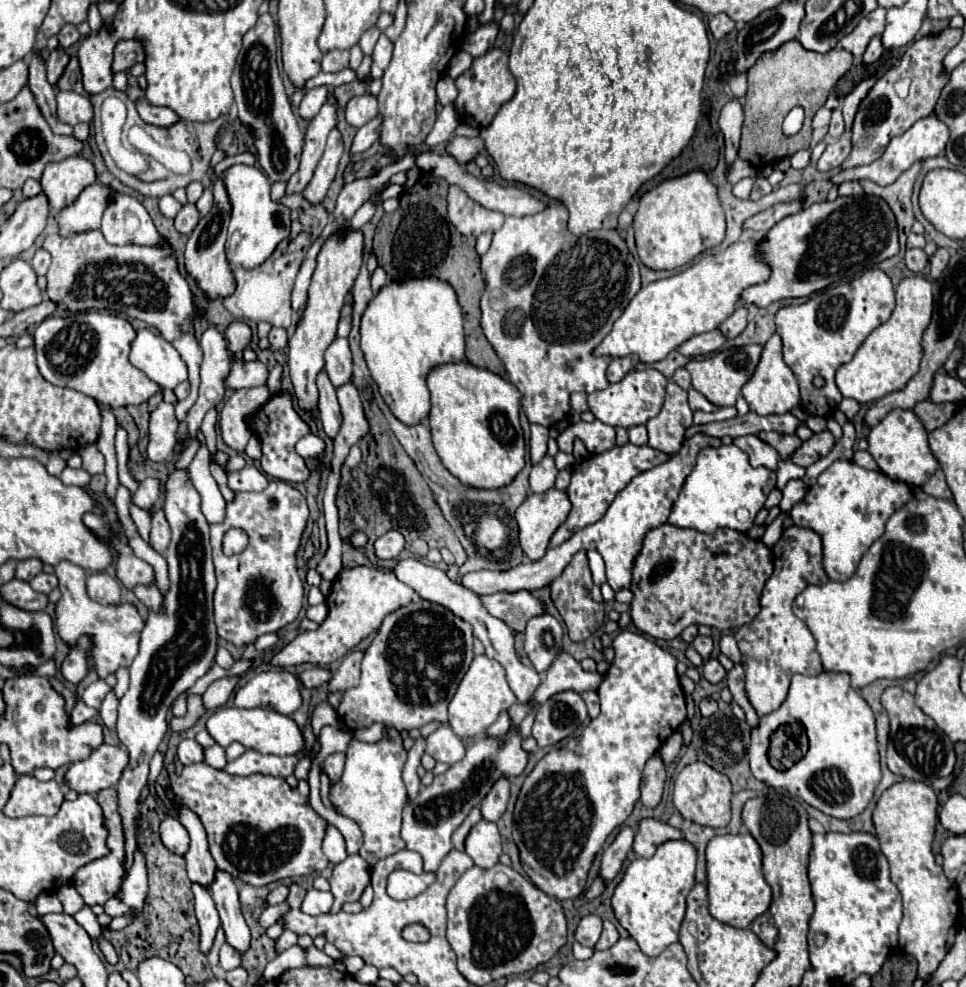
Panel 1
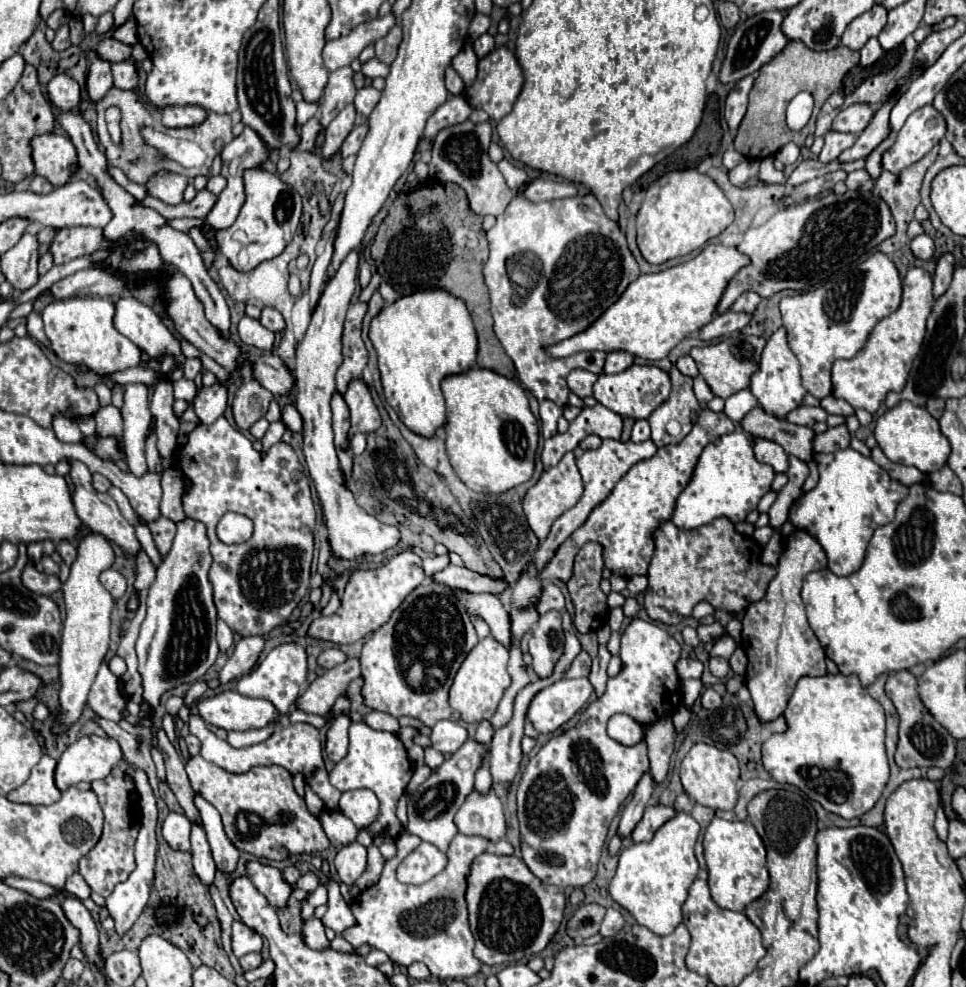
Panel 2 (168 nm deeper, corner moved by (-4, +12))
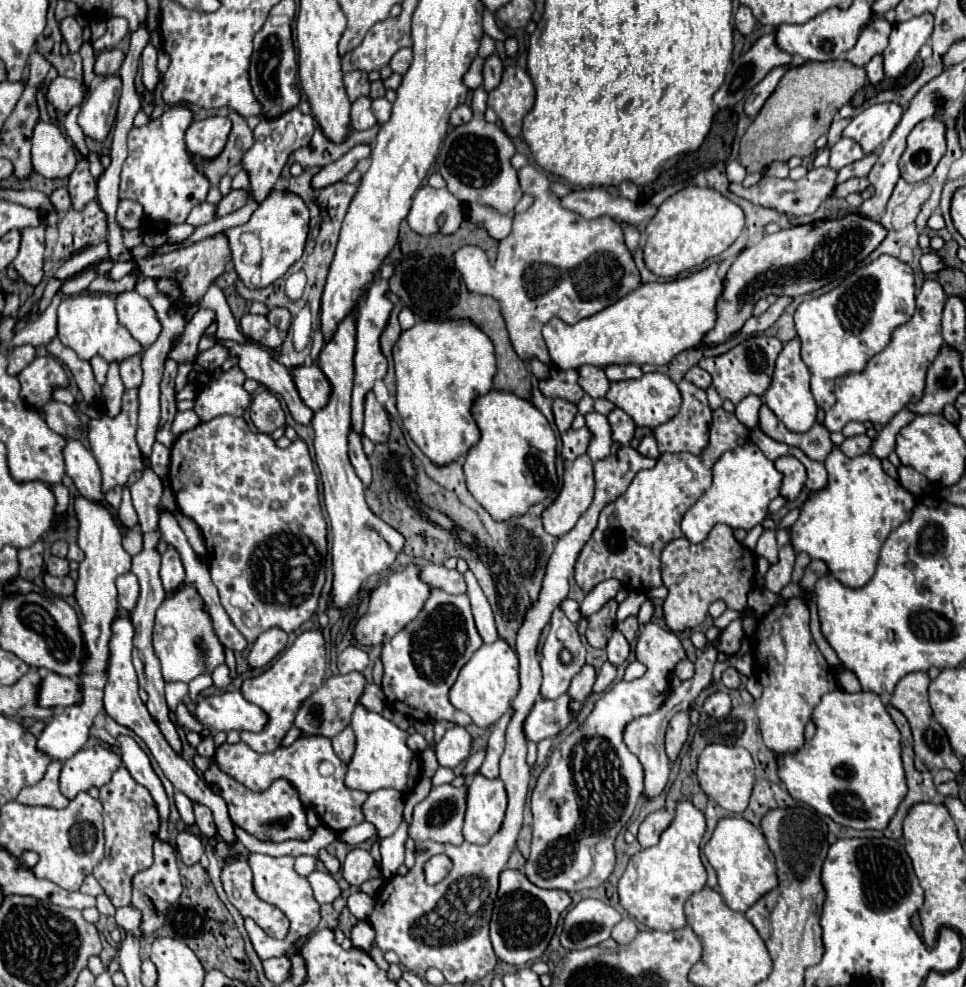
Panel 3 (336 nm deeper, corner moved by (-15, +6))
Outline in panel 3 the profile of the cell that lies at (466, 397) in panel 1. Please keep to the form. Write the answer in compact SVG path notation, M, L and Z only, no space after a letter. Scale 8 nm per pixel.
M490 389L474 401L472 417L480 429L480 439L468 449L464 459L466 485L496 521L518 517L530 505L556 493L556 435L532 401Z

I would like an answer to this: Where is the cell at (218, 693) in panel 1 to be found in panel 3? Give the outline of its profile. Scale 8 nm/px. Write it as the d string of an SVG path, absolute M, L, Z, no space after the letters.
M282 629L264 631L248 653L248 665L252 669L266 667L286 647L286 641L288 641L288 635Z

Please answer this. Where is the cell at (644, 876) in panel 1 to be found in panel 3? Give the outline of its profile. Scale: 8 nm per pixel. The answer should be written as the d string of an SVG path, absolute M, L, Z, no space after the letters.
M690 801L678 803L676 817L660 835L658 845L642 849L630 857L618 883L620 905L640 923L658 931L676 931L686 927L684 903L706 885L706 869L700 857L700 843L706 833L706 819Z

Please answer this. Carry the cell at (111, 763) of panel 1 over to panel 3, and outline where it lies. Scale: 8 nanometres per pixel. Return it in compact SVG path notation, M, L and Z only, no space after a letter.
M100 745L80 749L74 757L66 759L60 775L60 791L64 797L74 799L80 791L102 787L110 781L112 773L122 765L122 759L112 749Z

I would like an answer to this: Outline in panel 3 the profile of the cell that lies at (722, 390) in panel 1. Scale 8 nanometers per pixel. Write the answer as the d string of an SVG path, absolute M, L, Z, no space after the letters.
M756 335L742 343L738 343L734 349L730 349L724 355L718 357L704 357L698 365L706 369L712 375L712 385L718 391L722 399L730 399L734 405L740 403L746 395L758 395L762 397L768 389L774 373L774 361L778 353L782 351L782 343L776 337Z

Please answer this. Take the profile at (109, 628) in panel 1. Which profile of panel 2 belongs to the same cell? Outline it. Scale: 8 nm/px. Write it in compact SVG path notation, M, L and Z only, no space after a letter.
M59 541L57 543L57 553L63 557L63 561L67 565L71 565L75 561L75 557L77 557L77 547L73 543L69 543L69 541Z

